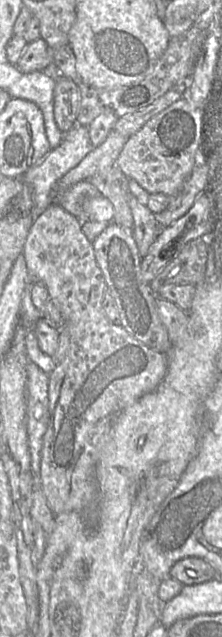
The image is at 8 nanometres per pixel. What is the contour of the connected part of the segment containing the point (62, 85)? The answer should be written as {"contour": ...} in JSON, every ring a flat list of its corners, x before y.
{"contour":[[56,77,54,88,54,120,59,130,65,134,75,124,79,109,80,89,70,78]]}

